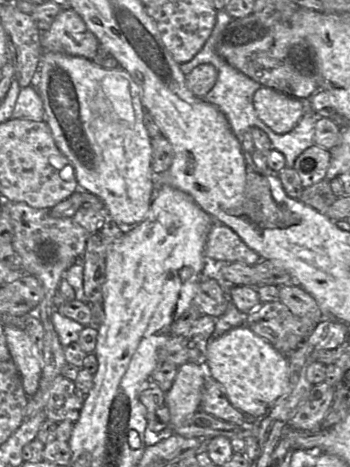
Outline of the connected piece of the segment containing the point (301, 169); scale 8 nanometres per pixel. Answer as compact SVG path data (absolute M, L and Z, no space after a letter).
M318 145L304 150L295 160L293 169L304 188L325 180L331 161L331 152Z

